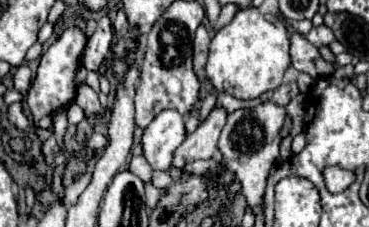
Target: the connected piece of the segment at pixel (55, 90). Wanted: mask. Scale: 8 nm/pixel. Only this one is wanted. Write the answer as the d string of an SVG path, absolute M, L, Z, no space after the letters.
M68 29L64 31L58 41L54 45L50 45L50 49L42 55L40 65L38 65L38 73L34 83L28 89L28 107L34 115L34 121L38 123L42 115L54 113L56 109L60 109L62 105L70 103L76 95L76 81L74 81L74 73L80 65L80 57L82 51L86 47L86 35L80 29Z

